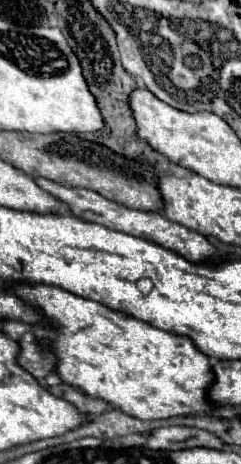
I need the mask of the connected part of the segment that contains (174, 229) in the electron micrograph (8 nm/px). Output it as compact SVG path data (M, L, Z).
M36 177L34 181L36 181L36 185L40 189L44 189L50 195L54 195L62 203L66 203L70 207L70 213L74 217L80 217L84 221L92 221L92 223L104 225L108 229L116 229L120 233L132 233L134 237L144 237L148 241L156 241L158 245L164 245L166 249L172 249L172 251L180 253L182 257L192 257L192 261L204 261L204 257L218 257L216 255L216 249L208 243L208 239L204 235L194 233L194 231L186 229L184 225L178 225L178 223L166 219L164 215L160 215L160 211L136 211L136 209L128 209L128 207L124 207L124 205L120 205L116 201L110 201L106 197L100 197L96 191L64 187L60 183L54 183L54 181L44 179L44 177Z

